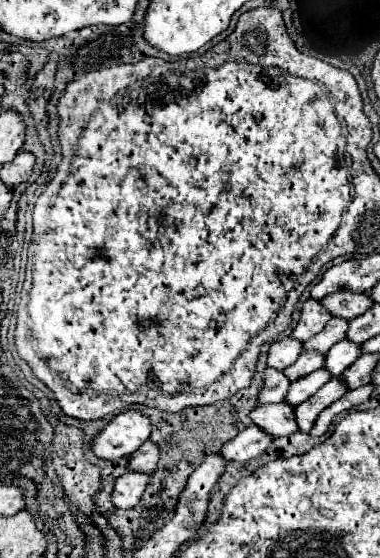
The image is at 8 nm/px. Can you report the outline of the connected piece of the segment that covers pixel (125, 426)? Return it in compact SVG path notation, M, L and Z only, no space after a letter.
M127 410L107 422L91 440L89 448L97 458L119 460L133 454L151 434L151 422L137 410Z

